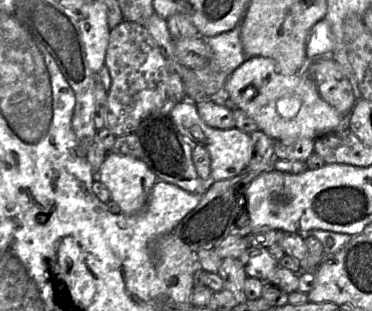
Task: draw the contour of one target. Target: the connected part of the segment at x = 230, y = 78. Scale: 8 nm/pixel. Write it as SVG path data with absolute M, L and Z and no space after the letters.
M268 57L247 58L227 76L223 90L229 103L246 112L256 121L259 129L274 140L316 139L347 127L347 117L339 114L335 108L320 97L315 82L308 74L300 74L299 70L297 74L283 75L277 70L276 62Z

